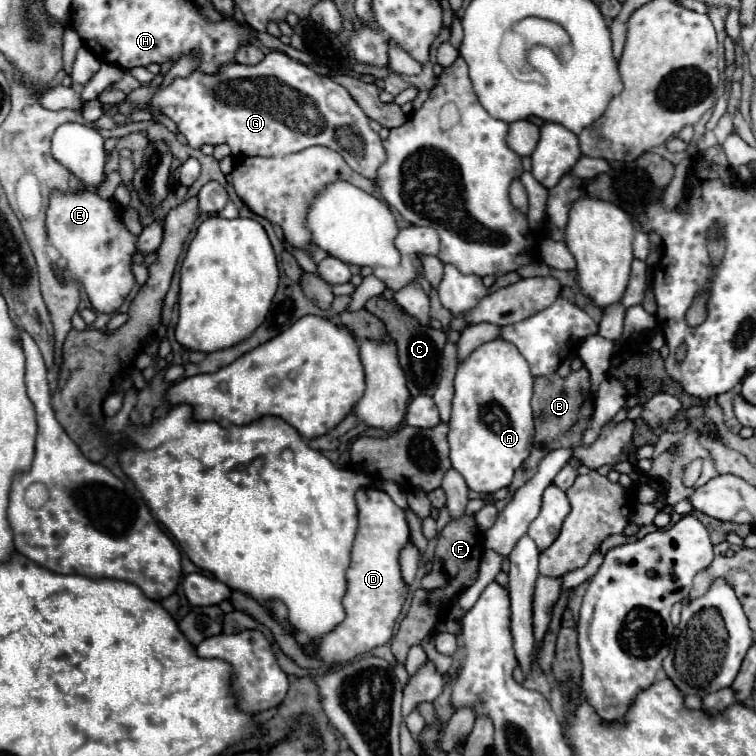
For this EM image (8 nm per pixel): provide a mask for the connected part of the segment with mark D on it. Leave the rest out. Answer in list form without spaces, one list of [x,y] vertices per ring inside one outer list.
[[[371,486],[359,488],[355,500],[359,508],[359,530],[353,542],[351,566],[347,570],[349,588],[343,598],[347,618],[331,634],[327,634],[327,638],[323,638],[319,650],[305,646],[307,654],[323,660],[327,666],[343,664],[357,654],[369,652],[375,646],[389,642],[393,636],[395,620],[401,614],[409,594],[409,584],[403,580],[399,564],[401,550],[411,538],[405,512],[393,504],[387,492],[375,490]]]

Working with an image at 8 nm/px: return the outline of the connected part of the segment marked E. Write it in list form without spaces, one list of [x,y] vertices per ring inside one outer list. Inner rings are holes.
[[[83,190],[79,194],[51,194],[47,210],[47,236],[67,260],[67,266],[61,268],[59,276],[77,278],[97,312],[117,312],[135,284],[131,256],[135,254],[137,240],[127,232],[121,218],[115,212],[101,212],[101,198],[97,192]]]

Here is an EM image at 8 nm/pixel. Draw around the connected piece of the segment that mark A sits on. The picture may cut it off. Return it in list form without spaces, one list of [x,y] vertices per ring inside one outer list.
[[[491,340],[459,364],[447,438],[453,468],[465,478],[469,490],[493,494],[509,486],[515,470],[529,458],[535,438],[531,398],[533,378],[527,360],[511,342]]]

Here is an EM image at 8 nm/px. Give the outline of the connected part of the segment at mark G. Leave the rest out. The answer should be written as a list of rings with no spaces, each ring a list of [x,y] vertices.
[[[269,52],[259,64],[243,66],[243,64],[227,64],[219,74],[203,74],[195,70],[189,78],[177,78],[167,88],[161,88],[153,106],[163,110],[169,116],[179,132],[187,138],[191,148],[201,148],[203,144],[229,144],[233,156],[265,156],[265,158],[281,158],[289,152],[301,152],[309,146],[327,146],[339,152],[345,162],[361,176],[375,180],[379,166],[387,160],[385,148],[377,132],[371,130],[369,118],[359,108],[359,104],[351,98],[351,94],[339,86],[333,78],[321,76],[309,66],[289,58],[285,52]]]

